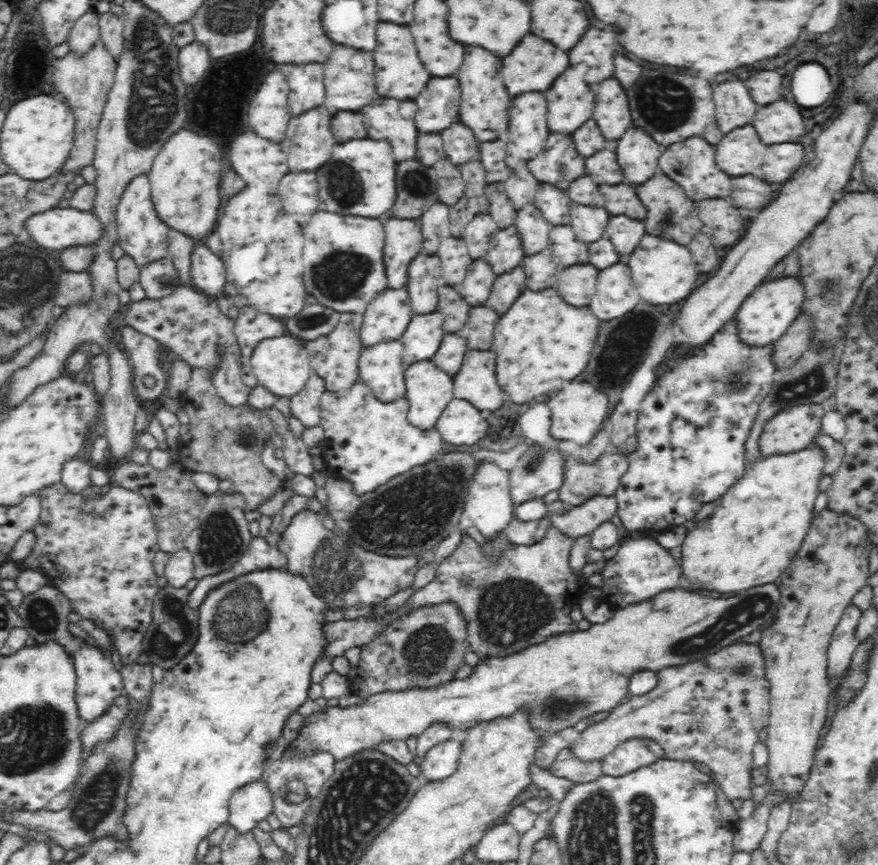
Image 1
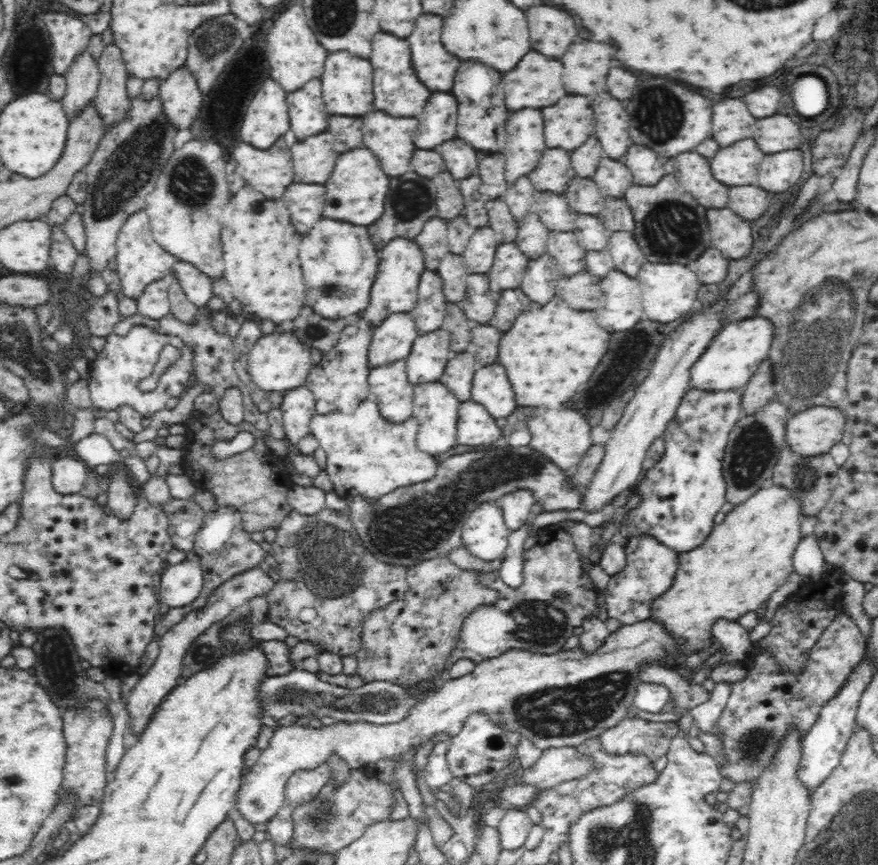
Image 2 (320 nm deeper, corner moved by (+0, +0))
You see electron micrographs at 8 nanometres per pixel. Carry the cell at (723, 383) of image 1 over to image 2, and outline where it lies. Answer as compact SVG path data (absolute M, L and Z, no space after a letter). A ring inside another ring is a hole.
M690 388L682 397L681 403L676 409L673 419L666 425L663 432L665 451L662 458L646 471L642 484L638 486L638 494L642 494L642 504L632 510L624 524L619 526L622 536L650 535L667 547L673 548L678 554L690 552L701 545L709 536L714 525L714 517L724 502L726 502L726 481L723 476L722 458L725 456L725 448L729 442L730 432L734 425L743 416L740 408L742 394L736 389L727 391L698 391Z

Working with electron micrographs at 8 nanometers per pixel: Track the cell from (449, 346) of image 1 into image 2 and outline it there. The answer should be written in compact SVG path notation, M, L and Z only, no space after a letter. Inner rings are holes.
M466 351L455 353L451 356L440 381L460 402L470 401L471 384L476 369L477 362L474 355Z

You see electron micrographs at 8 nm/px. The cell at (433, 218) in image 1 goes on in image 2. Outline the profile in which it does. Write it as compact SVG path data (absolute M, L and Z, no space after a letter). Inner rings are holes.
M439 217L428 220L414 241L424 254L424 269L436 271L448 246L447 223Z

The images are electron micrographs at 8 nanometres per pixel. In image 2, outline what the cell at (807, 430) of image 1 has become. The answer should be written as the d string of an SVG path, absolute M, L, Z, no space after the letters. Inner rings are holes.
M816 405L792 415L787 420L785 439L787 446L795 453L802 456L816 456L829 453L835 444L842 443L846 429L846 416L842 414L842 409L838 406Z

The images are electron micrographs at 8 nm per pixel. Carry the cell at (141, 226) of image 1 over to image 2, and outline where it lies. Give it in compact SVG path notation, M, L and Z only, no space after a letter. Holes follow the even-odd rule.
M145 210L135 212L123 224L118 235L117 253L115 256L116 273L120 277L122 295L134 300L144 292L144 289L155 280L168 279L171 268L177 258L166 252L155 242L151 230L150 220Z

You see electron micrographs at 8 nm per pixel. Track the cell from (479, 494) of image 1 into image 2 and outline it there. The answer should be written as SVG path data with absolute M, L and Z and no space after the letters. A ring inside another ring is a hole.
M486 502L479 504L465 518L462 544L468 557L494 562L504 557L510 533L499 504Z

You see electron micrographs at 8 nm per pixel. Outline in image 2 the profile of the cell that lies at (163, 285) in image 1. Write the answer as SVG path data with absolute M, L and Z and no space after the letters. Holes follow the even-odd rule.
M168 279L151 282L137 298L137 312L152 320L166 317L170 313L169 285Z

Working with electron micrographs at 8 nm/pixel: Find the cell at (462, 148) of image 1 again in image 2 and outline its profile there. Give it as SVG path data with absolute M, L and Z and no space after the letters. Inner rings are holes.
M461 139L448 140L448 142L440 144L436 151L440 152L444 158L447 171L452 178L464 180L466 177L478 174L481 154Z

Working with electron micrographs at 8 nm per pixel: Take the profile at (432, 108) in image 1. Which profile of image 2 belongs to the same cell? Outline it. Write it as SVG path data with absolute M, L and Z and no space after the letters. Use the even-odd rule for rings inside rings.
M434 92L422 112L426 118L418 118L420 126L414 134L416 148L432 150L442 142L456 138L456 110L458 102L452 94Z

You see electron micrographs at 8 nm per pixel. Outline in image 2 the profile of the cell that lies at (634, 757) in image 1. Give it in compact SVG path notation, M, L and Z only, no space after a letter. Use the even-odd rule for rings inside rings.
M629 715L612 728L608 728L602 734L599 734L598 739L604 750L610 754L645 754L650 760L654 761L658 756L667 754L671 738L677 735L678 731L678 721L653 722Z

